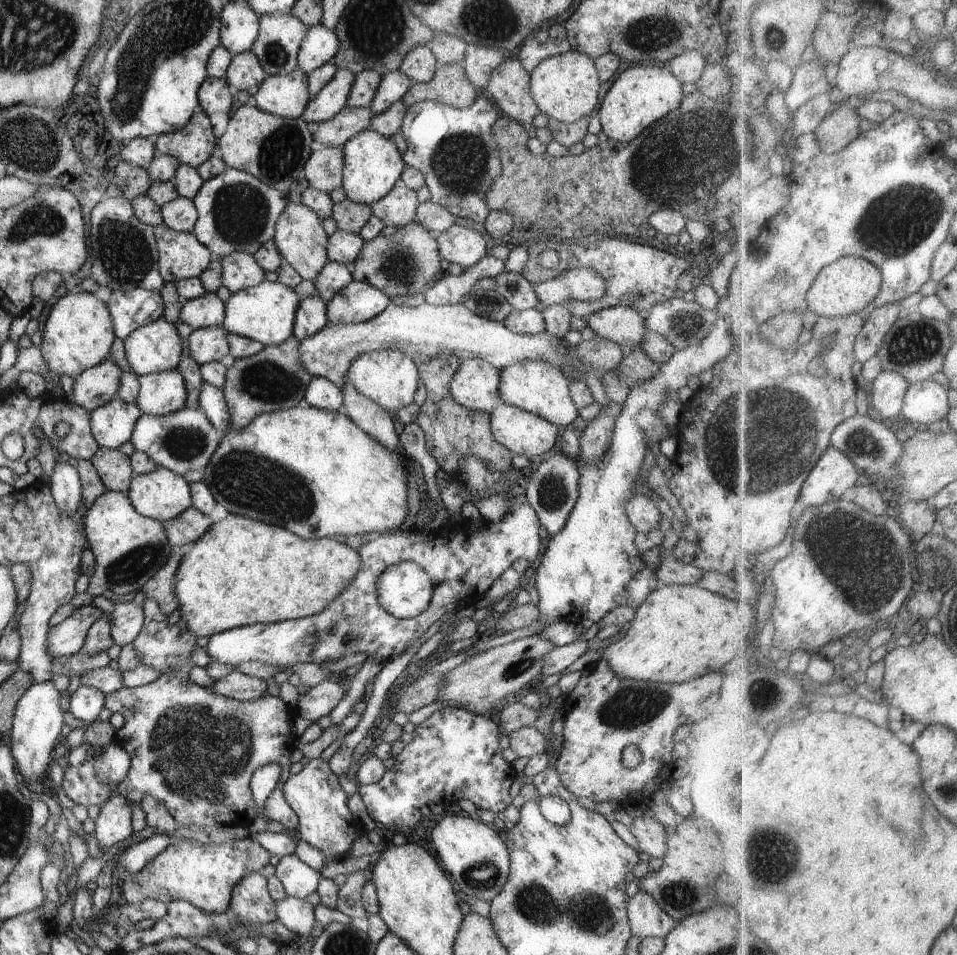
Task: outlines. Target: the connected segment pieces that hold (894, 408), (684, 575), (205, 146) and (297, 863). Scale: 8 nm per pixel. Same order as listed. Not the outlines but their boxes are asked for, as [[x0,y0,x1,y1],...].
[[873,370,911,418],[654,559,703,585],[154,109,218,169],[275,854,322,899]]

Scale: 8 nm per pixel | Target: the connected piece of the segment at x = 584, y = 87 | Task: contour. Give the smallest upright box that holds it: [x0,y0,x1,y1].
[530,50,600,123]

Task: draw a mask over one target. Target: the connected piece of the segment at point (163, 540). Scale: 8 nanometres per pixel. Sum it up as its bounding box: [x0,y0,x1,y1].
[82,490,172,597]

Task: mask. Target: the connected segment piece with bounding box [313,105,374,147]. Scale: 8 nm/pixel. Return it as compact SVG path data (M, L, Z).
M346 105L336 116L319 124L313 140L326 147L343 147L359 132L368 130L373 116L370 107L352 108Z

